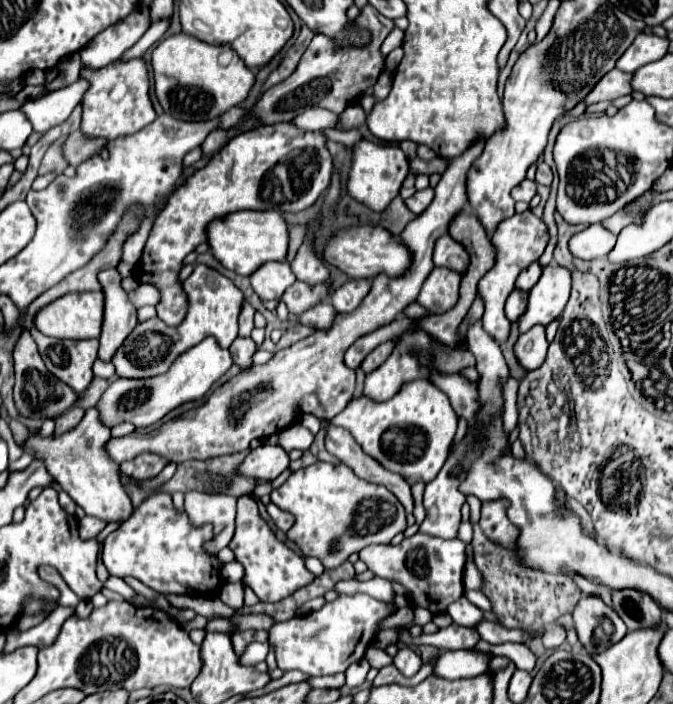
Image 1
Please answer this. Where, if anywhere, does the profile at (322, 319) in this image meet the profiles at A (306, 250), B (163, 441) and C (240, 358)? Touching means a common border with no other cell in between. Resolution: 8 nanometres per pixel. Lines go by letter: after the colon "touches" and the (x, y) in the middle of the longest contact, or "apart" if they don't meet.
A: apart
B: touches (329, 326)
C: apart

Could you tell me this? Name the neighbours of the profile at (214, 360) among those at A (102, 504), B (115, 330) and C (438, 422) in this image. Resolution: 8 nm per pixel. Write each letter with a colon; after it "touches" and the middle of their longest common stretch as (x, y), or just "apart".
A: touches (100, 419)
B: apart
C: apart

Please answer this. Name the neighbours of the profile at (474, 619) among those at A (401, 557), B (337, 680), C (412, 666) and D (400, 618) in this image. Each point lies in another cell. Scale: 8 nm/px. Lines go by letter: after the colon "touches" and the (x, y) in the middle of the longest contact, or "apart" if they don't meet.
A: touches (453, 601)
B: apart
C: apart
D: apart

